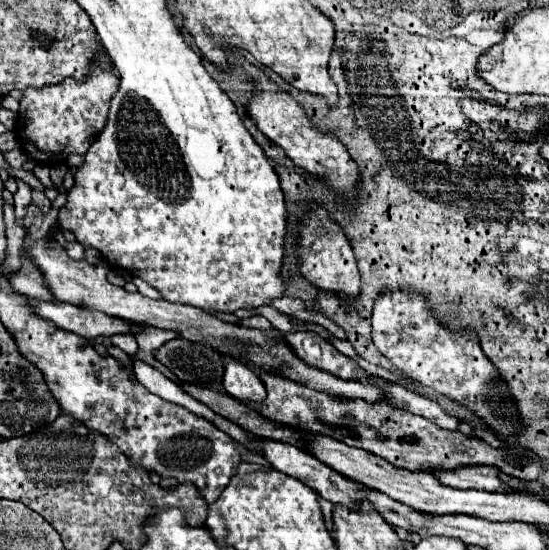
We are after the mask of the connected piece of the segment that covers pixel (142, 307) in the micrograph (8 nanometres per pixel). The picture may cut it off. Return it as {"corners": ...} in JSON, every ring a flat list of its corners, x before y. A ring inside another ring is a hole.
{"corners":[[43,237,43,239,31,241,29,249,21,249,21,253,23,253,21,255,23,259,35,263,35,267,41,271,45,287,51,291,51,295,57,301,65,301,65,303,71,303,71,305,77,305,77,307,85,307,85,309,97,309,97,311,103,311,107,315,127,319,131,323,153,325,153,327,159,327,159,329,177,329,189,341,201,341,201,343,209,343,209,345,215,345,215,347,223,339,233,339,233,341,239,339,239,343,251,343,255,347,253,355,251,355,253,363,259,363,259,365,269,367,269,369,275,367,275,363,281,363,281,369,287,369,283,373,289,379,305,383,307,387,313,387,317,391,331,391,335,395,345,395,347,399,385,401,385,393,381,389,377,389,375,385,363,385,359,381,343,381,343,379,333,377,331,373,325,373,325,371,319,371,315,367,305,365,301,359,297,359,293,355,293,351,287,347,287,343,283,343,279,333,265,335,265,333,255,331,255,329,245,329,241,325,223,323,221,319,211,317,207,311,191,307,191,305,175,305,175,303,169,303,169,301,153,301,153,299,141,295,139,291,137,293,129,293,123,287,115,287,115,285,111,285,107,281,107,271,109,269,105,265,89,265,87,261,71,259,67,255,67,251,51,237]]}

